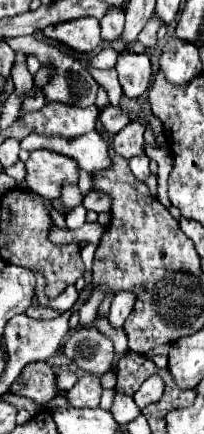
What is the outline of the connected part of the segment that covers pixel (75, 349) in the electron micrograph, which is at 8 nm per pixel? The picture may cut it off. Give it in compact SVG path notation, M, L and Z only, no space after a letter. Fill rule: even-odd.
M95 322L89 328L73 330L69 340L65 340L65 348L61 348L61 352L71 358L81 370L97 376L113 368L113 342L99 332Z

